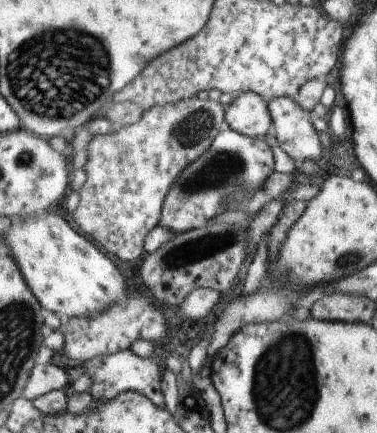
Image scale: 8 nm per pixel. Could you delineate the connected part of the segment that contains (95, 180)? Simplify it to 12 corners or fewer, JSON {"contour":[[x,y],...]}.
{"contour":[[220,104],[143,110],[85,147],[71,213],[139,258],[161,201],[209,149]]}

